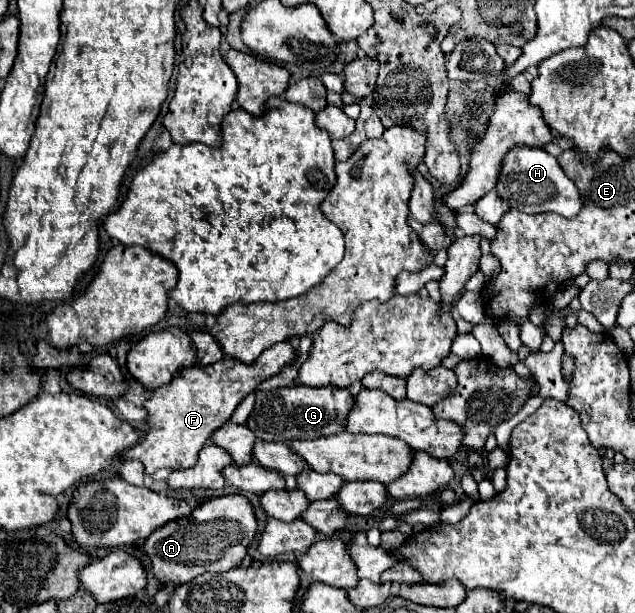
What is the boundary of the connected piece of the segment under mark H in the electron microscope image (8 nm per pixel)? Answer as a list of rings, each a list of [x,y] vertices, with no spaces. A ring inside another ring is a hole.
[[[515,147],[503,159],[503,171],[497,183],[497,193],[509,201],[511,207],[523,213],[547,213],[553,211],[561,217],[575,217],[581,209],[581,197],[575,183],[563,173],[557,159],[543,149]]]

